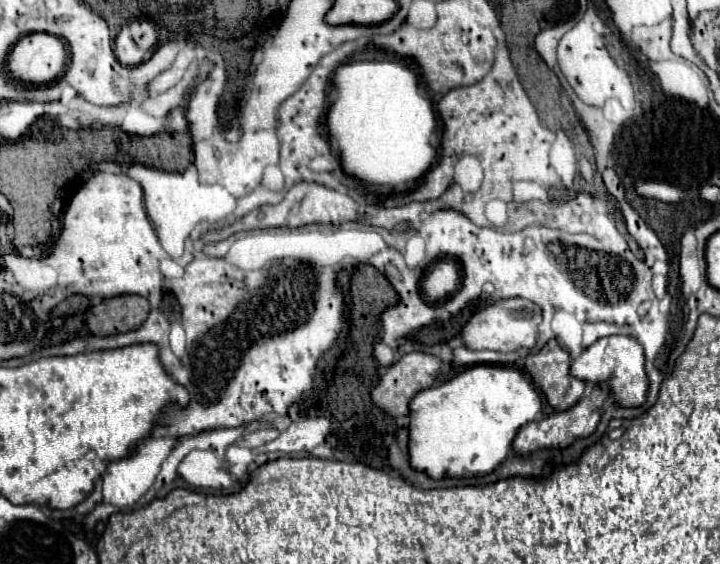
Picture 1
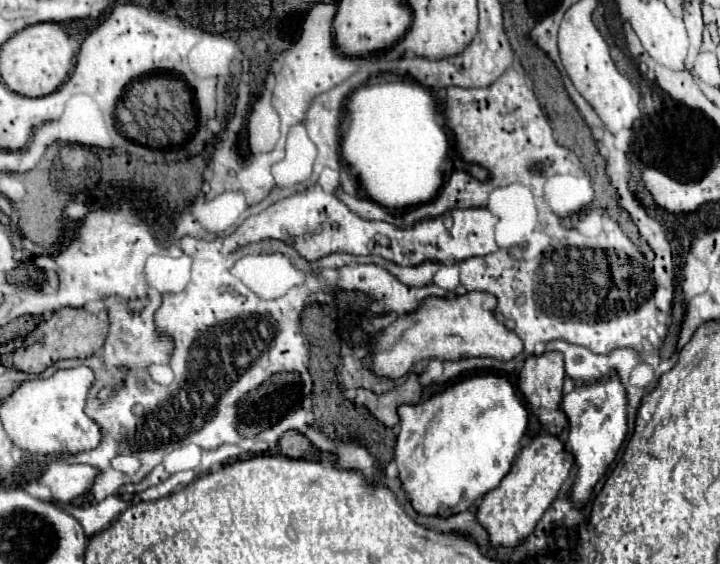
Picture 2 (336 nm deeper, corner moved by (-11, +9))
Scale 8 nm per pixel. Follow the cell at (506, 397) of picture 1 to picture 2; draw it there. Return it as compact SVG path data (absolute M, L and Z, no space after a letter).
M474 376L430 400L414 406L400 406L400 432L396 438L394 460L400 470L400 482L412 508L422 516L454 516L472 508L486 492L496 488L510 472L520 440L528 426L528 410L516 388L502 376Z

